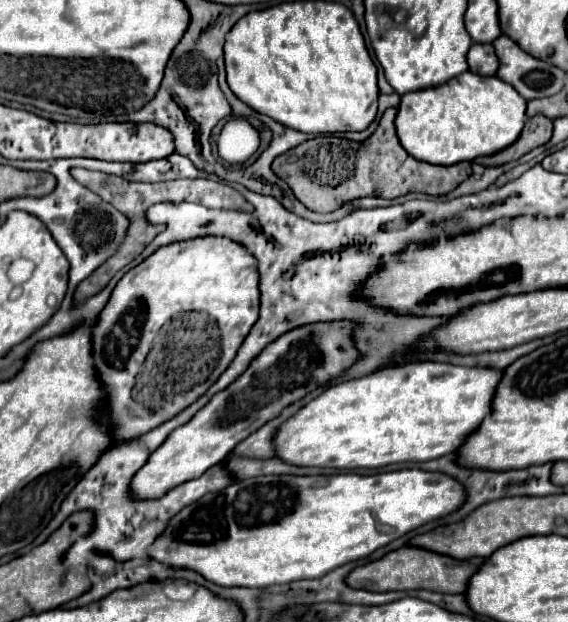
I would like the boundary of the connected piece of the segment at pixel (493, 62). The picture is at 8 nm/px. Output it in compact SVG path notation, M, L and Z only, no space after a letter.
M489 43L471 45L471 49L467 53L467 63L469 63L469 71L473 71L477 75L495 75L497 67L499 67L497 55Z

